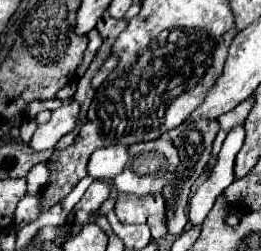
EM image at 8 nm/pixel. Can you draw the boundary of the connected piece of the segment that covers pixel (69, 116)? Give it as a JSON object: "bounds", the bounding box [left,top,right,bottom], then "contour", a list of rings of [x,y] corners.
{"bounds":[29,101,81,151],"contour":[[[71,101],[71,103],[55,109],[53,115],[51,115],[51,119],[47,123],[43,123],[43,125],[37,127],[35,135],[29,141],[29,147],[33,147],[35,151],[53,149],[55,143],[63,135],[71,133],[73,129],[77,129],[77,125],[81,125],[79,113],[81,113],[81,105],[77,101]]]}

